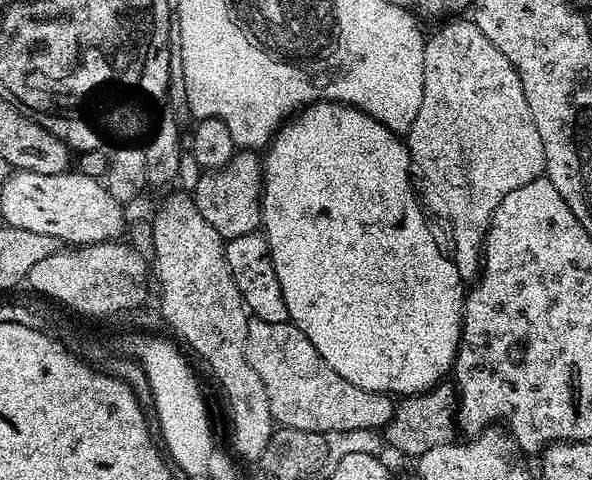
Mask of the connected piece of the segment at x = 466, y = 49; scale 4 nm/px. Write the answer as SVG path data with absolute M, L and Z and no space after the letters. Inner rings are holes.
M458 17L442 26L446 25L426 39L424 101L420 101L416 121L412 121L410 130L405 132L404 142L410 150L413 170L417 174L419 171L430 186L431 205L454 230L452 258L463 280L470 281L479 274L486 231L500 201L504 201L512 189L520 189L520 185L539 178L545 172L546 158L540 129L536 129L532 109L528 109L528 97L524 97L524 85L512 61L508 61L469 18Z

